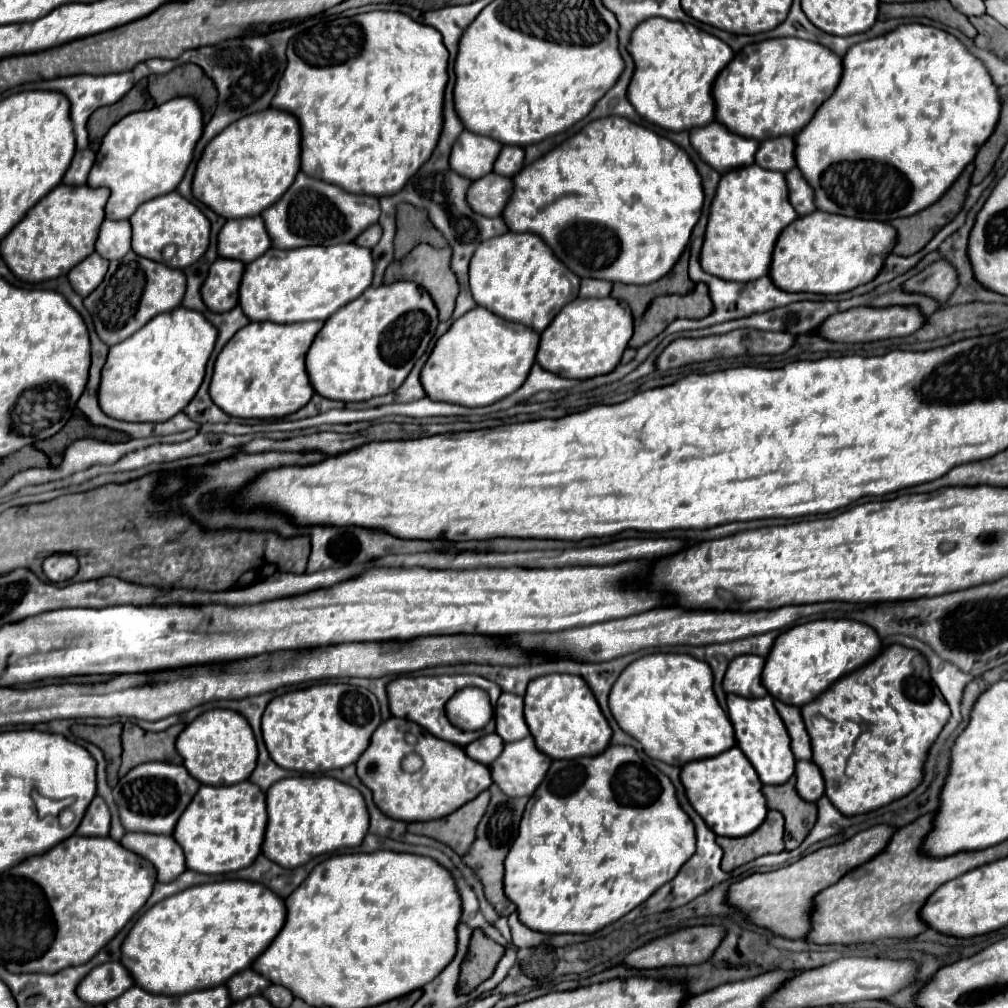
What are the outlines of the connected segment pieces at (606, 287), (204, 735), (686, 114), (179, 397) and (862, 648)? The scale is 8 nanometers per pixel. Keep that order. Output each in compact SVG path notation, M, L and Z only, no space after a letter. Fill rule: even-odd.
M582 279L580 297L608 297L612 291L612 283L600 279Z
M212 709L196 717L180 733L176 749L184 759L184 767L204 785L234 785L246 781L256 767L258 749L250 723L230 709Z
M646 19L634 29L628 51L636 63L628 99L640 117L670 131L688 131L716 119L712 85L734 57L724 41L692 23Z
M180 305L174 311L156 315L140 331L130 335L130 339L110 347L108 361L102 369L102 381L98 391L102 411L114 419L146 421L146 423L160 423L184 411L186 405L196 395L198 387L202 385L206 363L214 351L216 339L218 339L218 329L200 311L186 309Z
M818 619L818 621L808 621L802 625L794 625L788 631L780 633L778 639L772 645L770 655L766 657L766 665L762 671L762 683L768 689L768 693L786 703L786 705L806 705L814 701L818 695L822 695L832 683L842 679L844 675L850 675L850 671L858 671L858 667L864 667L882 651L880 637L876 635L874 629L870 629L864 623L852 621L852 619Z

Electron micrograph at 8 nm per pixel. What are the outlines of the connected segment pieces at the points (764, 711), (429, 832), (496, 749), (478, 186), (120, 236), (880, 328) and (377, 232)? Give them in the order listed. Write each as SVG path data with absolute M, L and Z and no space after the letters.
M728 695L726 705L728 705L728 717L736 731L736 745L756 769L760 781L766 785L786 783L794 775L796 761L790 751L790 737L786 733L786 727L774 707L774 699L770 695L758 697L758 699Z
M482 791L476 799L468 801L452 815L434 819L434 821L410 823L408 831L442 841L442 843L450 845L458 855L464 855L474 841L476 827L478 827L482 815L486 813L488 803L490 803L490 791Z
M490 733L490 735L484 735L482 739L476 739L474 743L470 743L466 747L466 753L474 761L490 765L502 753L502 747L504 747L504 741L496 733Z
M490 173L476 179L468 189L470 207L486 217L500 217L514 193L514 183L510 177Z
M106 219L100 227L100 235L96 241L96 253L104 259L120 259L130 251L132 243L132 227L128 221L110 221Z
M852 307L844 313L830 315L816 329L816 333L838 343L864 343L890 337L906 337L922 327L922 323L926 323L926 317L922 315L922 311L918 311L918 307Z
M374 223L374 225L370 225L362 235L358 235L358 239L356 239L354 243L372 249L372 247L380 241L380 237L382 237L382 227L380 227L378 223Z

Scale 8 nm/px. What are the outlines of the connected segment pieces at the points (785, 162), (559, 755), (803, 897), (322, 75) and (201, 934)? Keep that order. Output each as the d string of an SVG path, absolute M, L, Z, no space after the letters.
M778 137L778 139L762 141L756 153L756 165L760 165L762 169L786 173L790 171L790 167L796 167L794 149L796 149L796 143L792 137Z
M544 675L528 683L524 695L524 719L536 747L552 759L576 759L600 755L610 745L610 725L602 715L590 687L578 675Z
M876 825L868 831L856 833L846 843L822 847L792 865L780 867L770 873L754 873L730 887L728 901L736 907L742 907L748 913L748 917L760 927L768 927L774 933L788 939L806 937L812 931L812 913L816 909L814 897L826 887L834 885L854 867L860 867L862 863L868 863L870 859L880 855L886 849L886 843L892 839L894 831L896 827L892 825Z
M370 11L370 13L360 13L354 17L342 17L342 19L314 25L308 31L302 31L296 37L292 37L286 53L288 53L288 67L280 79L278 93L272 99L272 107L290 111L300 121L300 127L302 127L302 165L300 169L306 175L334 183L350 193L382 197L382 195L396 195L398 191L402 191L402 187L410 181L410 177L418 171L418 167L422 167L422 163L430 159L434 147L440 141L442 129L444 129L444 91L448 83L448 51L442 43L442 35L438 35L434 27L426 27L424 23L414 21L406 13Z
M226 879L184 889L148 909L132 927L122 943L122 965L130 971L134 983L150 993L184 995L226 983L232 975L252 967L258 955L274 941L286 921L284 899L262 883Z

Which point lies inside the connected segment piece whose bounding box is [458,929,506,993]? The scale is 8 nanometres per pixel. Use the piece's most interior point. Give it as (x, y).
(484, 954)

